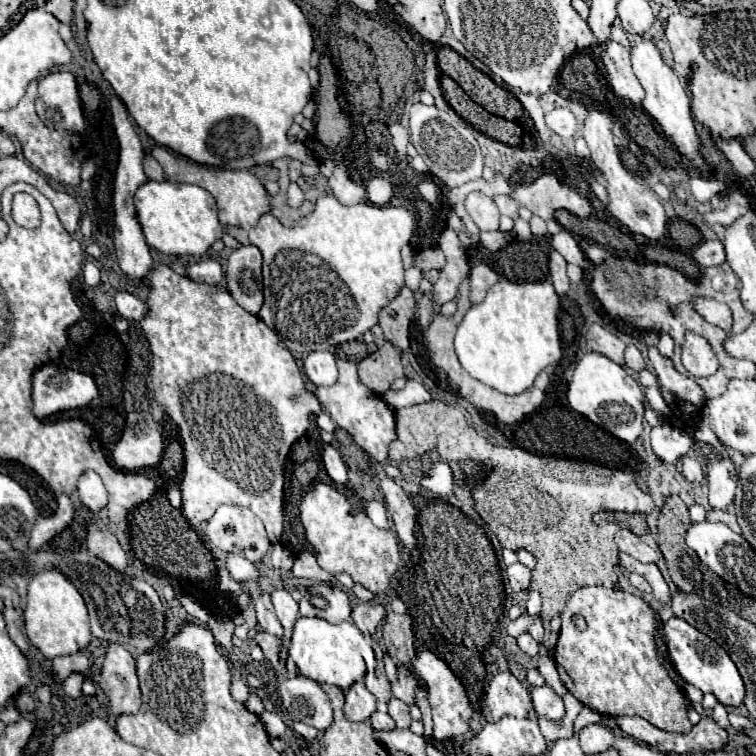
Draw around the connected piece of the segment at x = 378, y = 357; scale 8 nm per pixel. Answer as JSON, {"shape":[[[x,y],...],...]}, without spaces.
{"shape":[[[390,342],[380,346],[374,354],[366,356],[358,364],[358,376],[362,384],[366,384],[376,394],[384,394],[384,390],[388,390],[400,372],[404,372],[402,352]]]}

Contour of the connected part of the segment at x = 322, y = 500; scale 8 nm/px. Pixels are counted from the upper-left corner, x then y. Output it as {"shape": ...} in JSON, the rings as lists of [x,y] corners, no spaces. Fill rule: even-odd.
{"shape":[[[316,484],[300,502],[300,520],[306,530],[308,542],[316,550],[318,566],[330,574],[346,572],[354,584],[362,584],[374,594],[376,602],[384,600],[390,578],[394,576],[400,554],[396,534],[390,530],[376,528],[366,512],[354,512],[352,504],[330,484]],[[352,530],[352,534],[348,534]]]}

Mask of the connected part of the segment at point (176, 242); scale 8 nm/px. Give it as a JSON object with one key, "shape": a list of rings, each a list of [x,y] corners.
{"shape":[[[148,180],[136,190],[134,204],[148,246],[160,250],[162,254],[202,256],[214,244],[214,240],[222,238],[224,234],[224,228],[218,222],[216,200],[200,186]]]}

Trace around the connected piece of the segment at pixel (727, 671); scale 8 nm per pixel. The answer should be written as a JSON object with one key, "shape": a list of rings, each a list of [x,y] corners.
{"shape":[[[674,616],[664,624],[664,642],[674,668],[688,684],[700,688],[704,694],[712,692],[724,706],[740,706],[744,702],[744,682],[736,670],[736,664],[714,640],[690,626],[686,620]]]}

